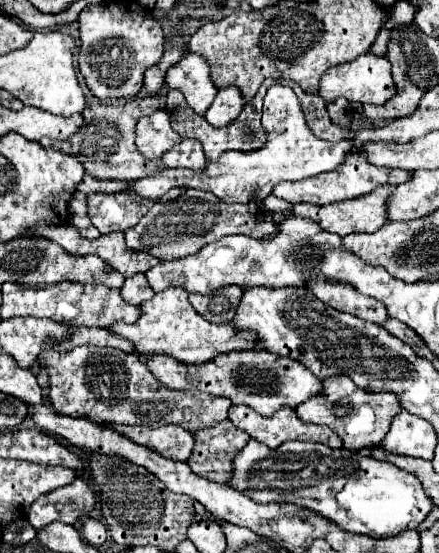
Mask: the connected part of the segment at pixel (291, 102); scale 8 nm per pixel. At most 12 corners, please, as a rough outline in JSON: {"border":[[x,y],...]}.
{"border":[[293,89],[265,95],[265,147],[227,151],[203,173],[163,169],[129,189],[263,201],[273,185],[337,169],[351,149],[317,139]]}

